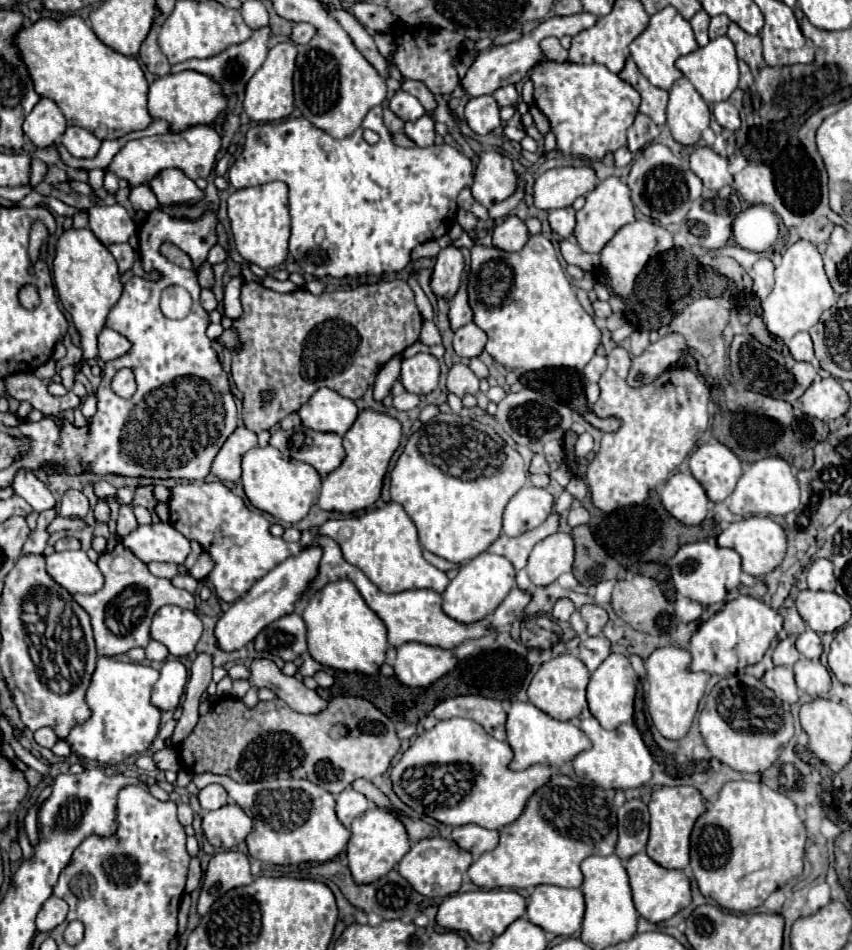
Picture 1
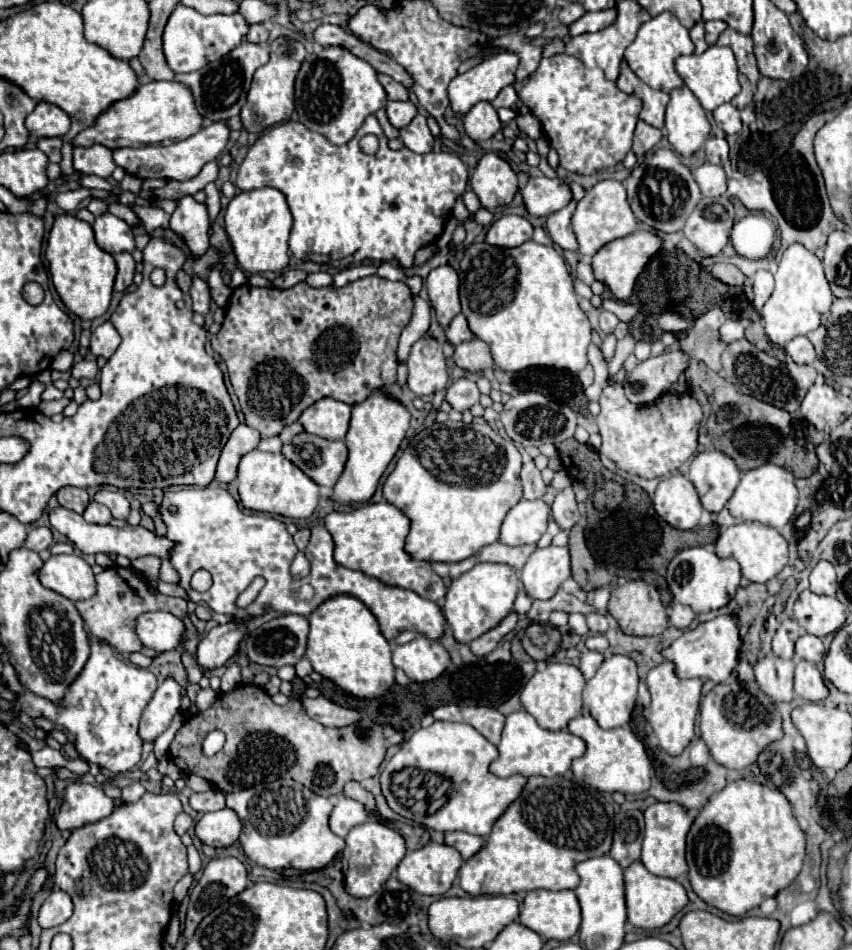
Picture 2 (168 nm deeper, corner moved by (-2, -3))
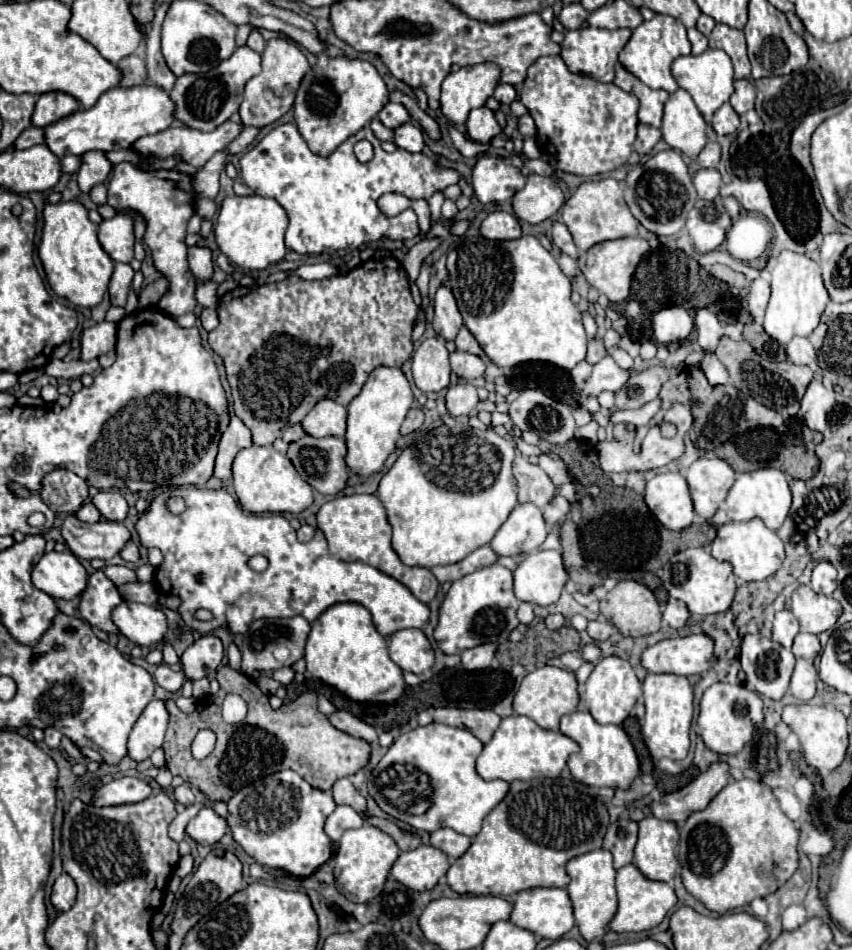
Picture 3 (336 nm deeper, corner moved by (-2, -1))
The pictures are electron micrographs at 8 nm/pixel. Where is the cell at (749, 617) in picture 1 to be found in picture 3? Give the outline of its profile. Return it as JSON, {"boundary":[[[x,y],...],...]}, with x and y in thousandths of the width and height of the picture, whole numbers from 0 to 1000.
{"boundary":[[[809,667],[802,672],[776,674],[755,686],[752,699],[762,707],[785,707],[797,712],[825,709],[837,701],[837,672]]]}

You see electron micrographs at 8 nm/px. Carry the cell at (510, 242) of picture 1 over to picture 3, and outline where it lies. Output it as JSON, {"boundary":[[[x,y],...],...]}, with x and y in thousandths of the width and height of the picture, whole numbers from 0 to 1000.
{"boundary":[[[576,223],[565,236],[565,246],[574,253],[604,253],[612,251],[612,238],[602,225]]]}

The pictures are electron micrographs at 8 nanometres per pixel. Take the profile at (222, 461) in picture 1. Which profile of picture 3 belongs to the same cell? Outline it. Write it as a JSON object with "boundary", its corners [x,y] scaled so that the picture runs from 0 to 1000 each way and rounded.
{"boundary":[[[273,438],[271,446],[266,448],[266,453],[262,455],[259,465],[257,465],[252,503],[257,503],[257,505],[271,503],[271,493],[273,493],[273,484],[276,484],[278,476],[285,472],[292,472],[292,469],[297,469],[295,453],[278,438]]]}

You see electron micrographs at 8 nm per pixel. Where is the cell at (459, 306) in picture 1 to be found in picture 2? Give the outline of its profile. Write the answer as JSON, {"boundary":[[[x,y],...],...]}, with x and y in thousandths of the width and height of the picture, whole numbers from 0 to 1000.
{"boundary":[[[539,331],[539,333],[529,339],[529,343],[525,345],[525,358],[527,358],[532,364],[536,364],[536,362],[541,362],[541,360],[555,358],[555,349],[550,347],[548,337],[546,337],[543,331]]]}

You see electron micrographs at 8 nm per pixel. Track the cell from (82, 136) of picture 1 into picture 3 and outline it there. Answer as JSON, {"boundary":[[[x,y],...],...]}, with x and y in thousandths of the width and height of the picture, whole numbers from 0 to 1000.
{"boundary":[[[109,158],[109,160],[97,162],[95,175],[93,175],[93,181],[90,181],[93,198],[97,202],[104,202],[107,196],[123,192],[123,187],[130,183],[130,177],[133,177],[133,173],[126,168],[123,160]]]}

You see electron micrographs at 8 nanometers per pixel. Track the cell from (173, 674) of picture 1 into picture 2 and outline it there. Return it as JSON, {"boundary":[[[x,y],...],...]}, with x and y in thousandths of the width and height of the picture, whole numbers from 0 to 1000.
{"boundary":[[[196,714],[191,720],[187,720],[177,739],[168,747],[168,756],[163,762],[163,777],[168,781],[182,781],[182,777],[198,766],[203,754],[210,747],[210,739],[212,739],[212,722],[205,716]]]}

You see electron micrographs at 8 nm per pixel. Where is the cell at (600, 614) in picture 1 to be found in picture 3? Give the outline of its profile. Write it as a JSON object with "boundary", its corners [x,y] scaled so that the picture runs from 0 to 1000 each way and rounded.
{"boundary":[[[710,651],[694,653],[691,659],[689,659],[689,667],[691,667],[698,676],[708,676],[708,674],[712,674],[717,667],[722,667],[722,665],[724,665],[724,661],[722,661],[715,653],[710,653]]]}

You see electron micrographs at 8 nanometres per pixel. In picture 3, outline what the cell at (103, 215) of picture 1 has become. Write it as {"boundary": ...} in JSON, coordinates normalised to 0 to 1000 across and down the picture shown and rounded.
{"boundary":[[[144,225],[121,232],[116,236],[116,255],[135,276],[154,276],[158,257],[156,234]]]}

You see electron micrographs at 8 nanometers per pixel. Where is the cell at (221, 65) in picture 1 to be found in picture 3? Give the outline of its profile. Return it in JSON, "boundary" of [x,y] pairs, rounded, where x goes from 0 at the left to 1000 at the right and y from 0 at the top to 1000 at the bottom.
{"boundary":[[[281,48],[266,63],[257,65],[255,72],[241,78],[215,78],[205,84],[201,95],[201,103],[208,109],[205,124],[212,126],[222,135],[231,135],[236,139],[248,139],[257,131],[271,124],[281,116],[281,107],[285,103],[285,93],[292,82],[306,76],[306,57],[292,53],[292,48]]]}

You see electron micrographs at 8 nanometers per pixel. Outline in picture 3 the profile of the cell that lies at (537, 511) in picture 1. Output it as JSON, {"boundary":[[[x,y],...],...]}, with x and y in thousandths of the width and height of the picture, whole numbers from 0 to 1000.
{"boundary":[[[607,531],[593,552],[576,568],[576,577],[586,585],[600,585],[607,581],[628,581],[642,564],[642,552],[635,535],[621,531]]]}

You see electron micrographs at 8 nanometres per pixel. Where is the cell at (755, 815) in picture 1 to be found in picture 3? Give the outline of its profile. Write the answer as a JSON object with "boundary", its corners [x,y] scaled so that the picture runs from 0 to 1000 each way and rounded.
{"boundary":[[[881,819],[860,821],[832,844],[827,853],[813,855],[804,863],[804,869],[799,872],[797,909],[802,912],[799,914],[802,931],[806,939],[818,947],[823,947],[827,956],[835,960],[851,962],[856,958],[872,956],[881,952],[881,947],[886,945],[910,939],[931,922],[931,918],[938,912],[935,886],[938,886],[935,869],[919,857],[914,842],[907,838],[907,832],[900,825]]]}

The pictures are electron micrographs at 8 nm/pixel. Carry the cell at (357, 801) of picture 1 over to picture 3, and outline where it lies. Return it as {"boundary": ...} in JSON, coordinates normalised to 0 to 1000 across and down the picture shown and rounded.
{"boundary":[[[396,848],[381,863],[381,876],[391,886],[398,886],[403,876],[410,872],[424,872],[428,867],[426,859],[412,848]]]}

